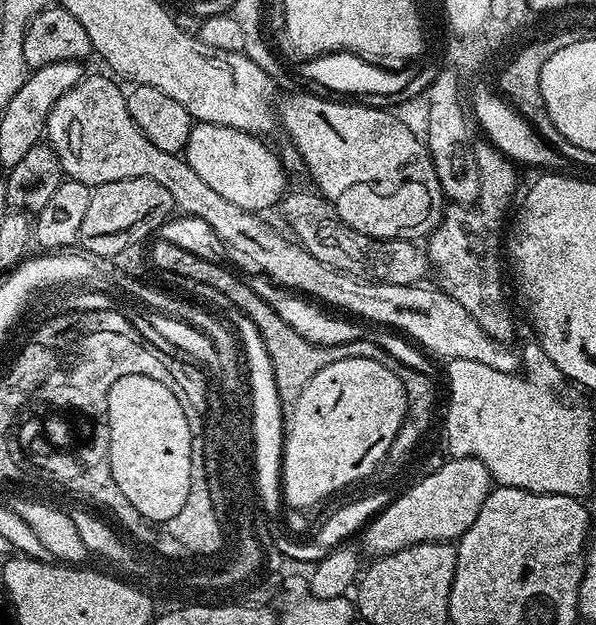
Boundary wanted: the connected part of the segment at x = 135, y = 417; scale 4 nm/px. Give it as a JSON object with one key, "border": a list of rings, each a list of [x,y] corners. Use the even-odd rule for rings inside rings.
{"border":[[[142,373],[137,375],[127,375],[115,382],[109,391],[109,410],[107,416],[107,426],[111,431],[111,448],[112,448],[112,466],[111,475],[114,476],[114,481],[119,485],[119,490],[123,491],[124,495],[131,499],[131,503],[135,505],[136,510],[141,512],[152,523],[165,523],[172,516],[179,513],[180,508],[187,503],[188,488],[190,486],[190,468],[191,468],[191,445],[192,433],[195,430],[194,426],[189,425],[189,417],[187,414],[186,406],[179,403],[179,399],[175,397],[159,382],[154,379],[148,378]]]}

